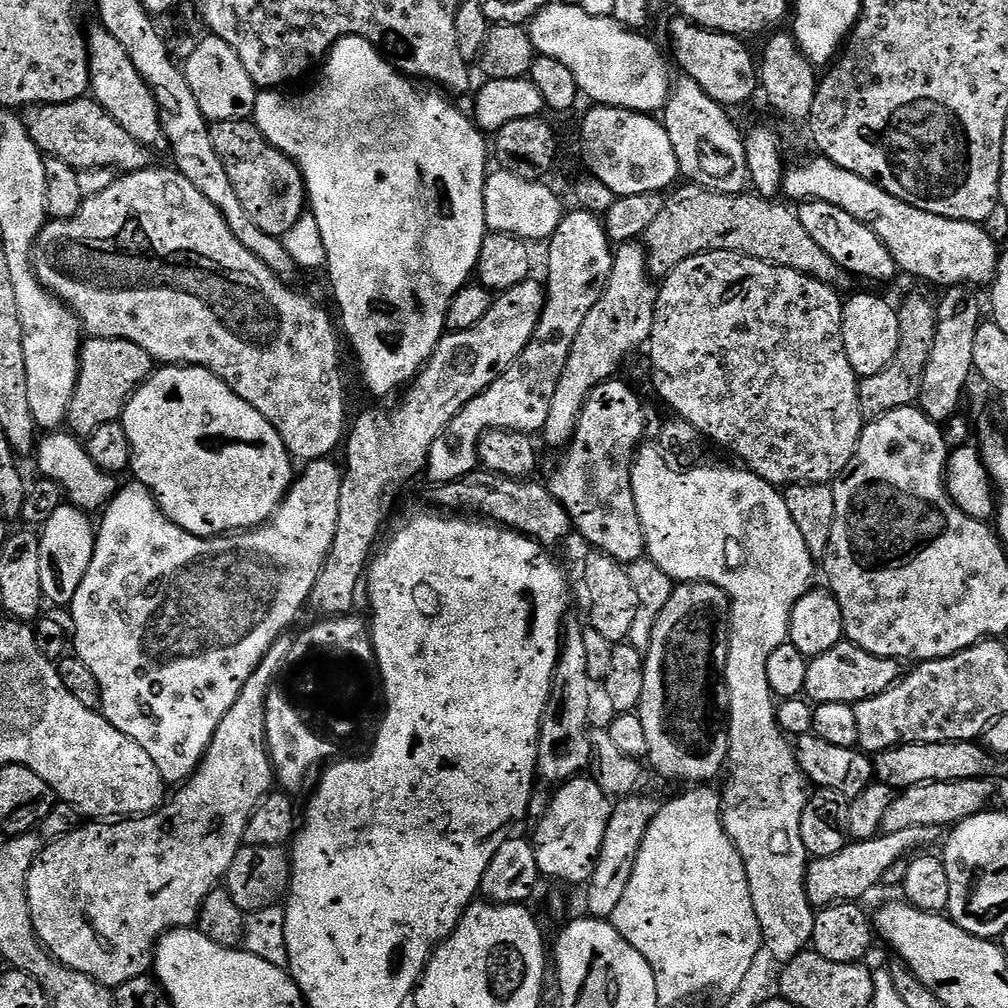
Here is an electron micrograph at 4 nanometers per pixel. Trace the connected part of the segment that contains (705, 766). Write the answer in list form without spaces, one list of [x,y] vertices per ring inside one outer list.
[[[680,584],[670,594],[670,600],[658,615],[650,638],[650,646],[644,657],[644,685],[638,715],[640,717],[640,730],[646,734],[648,754],[647,763],[652,763],[652,768],[664,780],[677,780],[680,786],[704,786],[716,775],[725,771],[728,763],[728,687],[724,684],[724,671],[728,657],[728,630],[730,627],[730,605],[728,596],[713,584]]]

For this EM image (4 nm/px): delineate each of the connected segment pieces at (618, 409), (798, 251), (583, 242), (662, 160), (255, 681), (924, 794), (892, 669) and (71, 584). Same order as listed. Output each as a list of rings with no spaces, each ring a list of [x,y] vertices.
[[[613,378],[598,385],[586,398],[578,426],[574,430],[566,449],[564,464],[560,464],[546,480],[548,488],[558,502],[570,514],[572,527],[595,551],[603,552],[623,566],[629,566],[636,560],[645,559],[644,535],[642,522],[638,522],[638,512],[634,506],[632,493],[632,461],[638,449],[645,443],[644,435],[648,432],[648,408],[642,397],[621,378]]]
[[[689,182],[684,186],[677,187],[665,199],[662,214],[658,214],[650,230],[642,234],[642,244],[648,254],[648,271],[653,277],[667,276],[682,262],[686,262],[686,258],[707,252],[733,252],[773,264],[775,268],[798,270],[841,294],[853,291],[853,273],[834,262],[834,258],[830,258],[830,254],[826,254],[826,250],[822,250],[822,246],[810,238],[799,215],[793,209],[791,212],[787,203],[780,204],[779,199],[767,200],[759,194],[709,192]]]
[[[583,210],[569,211],[565,215],[563,222],[558,226],[558,230],[554,230],[551,240],[547,241],[548,248],[548,280],[546,279],[545,306],[541,312],[540,321],[537,324],[537,329],[534,330],[533,337],[530,338],[529,344],[520,354],[513,364],[502,373],[490,387],[482,394],[478,394],[469,402],[465,408],[450,422],[450,426],[446,426],[446,430],[442,430],[442,434],[438,434],[438,438],[434,442],[434,446],[430,446],[430,454],[428,455],[428,463],[426,465],[426,476],[433,480],[433,485],[452,484],[455,480],[461,480],[464,476],[469,476],[471,472],[477,471],[480,464],[480,440],[485,432],[491,432],[493,428],[498,430],[506,430],[507,432],[527,432],[529,434],[543,433],[546,426],[546,414],[550,414],[550,398],[554,398],[554,390],[558,386],[558,378],[562,378],[562,370],[566,370],[566,358],[570,358],[570,346],[574,346],[574,338],[578,338],[578,330],[582,326],[582,322],[586,318],[586,314],[590,314],[590,310],[594,310],[594,302],[598,302],[598,298],[603,294],[604,287],[608,285],[610,278],[610,270],[612,269],[612,258],[614,255],[613,249],[608,249],[610,245],[610,237],[606,231],[605,225],[602,223],[599,215]]]
[[[607,106],[589,109],[580,124],[580,152],[588,167],[585,169],[610,186],[617,198],[651,192],[664,194],[677,183],[676,179],[681,179],[670,135],[655,115]]]
[[[282,635],[276,639],[274,646],[264,655],[262,662],[250,674],[246,686],[242,686],[242,694],[226,710],[226,718],[218,722],[218,730],[208,747],[208,753],[204,756],[204,761],[196,767],[196,773],[191,780],[187,781],[179,790],[171,793],[170,799],[161,804],[156,811],[149,816],[139,818],[124,818],[119,822],[88,822],[85,828],[76,828],[73,832],[65,834],[61,840],[56,840],[52,845],[45,847],[32,863],[32,869],[28,875],[28,905],[30,906],[30,918],[36,931],[36,937],[40,943],[47,948],[48,953],[60,964],[68,968],[78,970],[86,974],[91,980],[96,980],[109,990],[115,990],[120,985],[130,982],[134,978],[145,975],[153,967],[156,955],[156,945],[160,942],[160,937],[165,932],[173,932],[175,928],[191,928],[200,919],[200,911],[206,902],[206,898],[212,893],[213,888],[217,887],[227,877],[230,866],[238,854],[238,850],[245,843],[249,835],[250,827],[248,823],[252,820],[252,815],[261,811],[264,799],[273,795],[274,773],[272,759],[269,756],[268,744],[265,740],[266,716],[267,716],[267,696],[270,694],[271,686],[277,680],[284,667],[285,660],[290,654],[292,640],[287,635]]]
[[[991,779],[987,780],[959,780],[958,782],[930,782],[929,784],[919,784],[918,786],[914,786],[913,788],[903,789],[899,794],[892,796],[892,801],[890,802],[890,808],[886,810],[886,818],[884,819],[884,832],[897,832],[898,830],[910,830],[910,826],[922,826],[923,828],[939,828],[941,830],[947,829],[949,826],[955,826],[957,824],[961,824],[966,818],[970,818],[974,814],[978,814],[979,812],[985,811],[986,805],[984,804],[988,800],[988,795],[993,795],[994,786],[992,790]]]
[[[842,642],[834,646],[834,650],[826,650],[826,654],[809,659],[803,695],[813,705],[842,702],[855,706],[882,694],[887,688],[895,688],[902,676],[900,668],[902,664],[899,660],[875,656],[857,644]]]
[[[67,502],[62,503],[39,529],[38,575],[42,578],[42,594],[49,605],[71,605],[96,553],[96,533],[93,517],[83,508],[74,508]]]

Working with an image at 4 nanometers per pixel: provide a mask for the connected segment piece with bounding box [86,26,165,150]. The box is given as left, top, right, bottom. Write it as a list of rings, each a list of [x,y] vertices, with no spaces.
[[[96,26],[93,32],[87,33],[88,41],[88,69],[90,70],[90,96],[96,103],[130,134],[139,144],[145,144],[148,149],[156,150],[159,144],[165,143],[162,122],[158,114],[158,106],[154,102],[154,94],[150,86],[134,70],[134,62],[130,62],[130,54],[122,47],[122,42],[114,38],[114,34],[107,32],[103,26]]]

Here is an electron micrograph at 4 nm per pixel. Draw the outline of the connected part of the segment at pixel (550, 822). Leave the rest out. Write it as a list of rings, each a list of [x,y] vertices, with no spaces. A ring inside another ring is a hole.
[[[573,778],[563,781],[556,797],[548,804],[540,825],[536,828],[536,837],[530,843],[536,855],[536,866],[541,877],[561,880],[564,884],[587,885],[594,874],[598,854],[602,850],[602,838],[610,822],[613,801],[605,794],[595,779]]]

